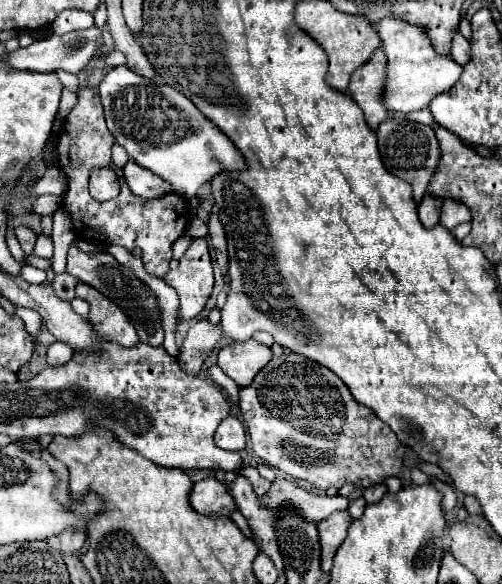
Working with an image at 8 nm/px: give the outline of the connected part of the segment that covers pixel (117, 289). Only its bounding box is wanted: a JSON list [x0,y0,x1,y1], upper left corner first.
[66,243,164,345]

